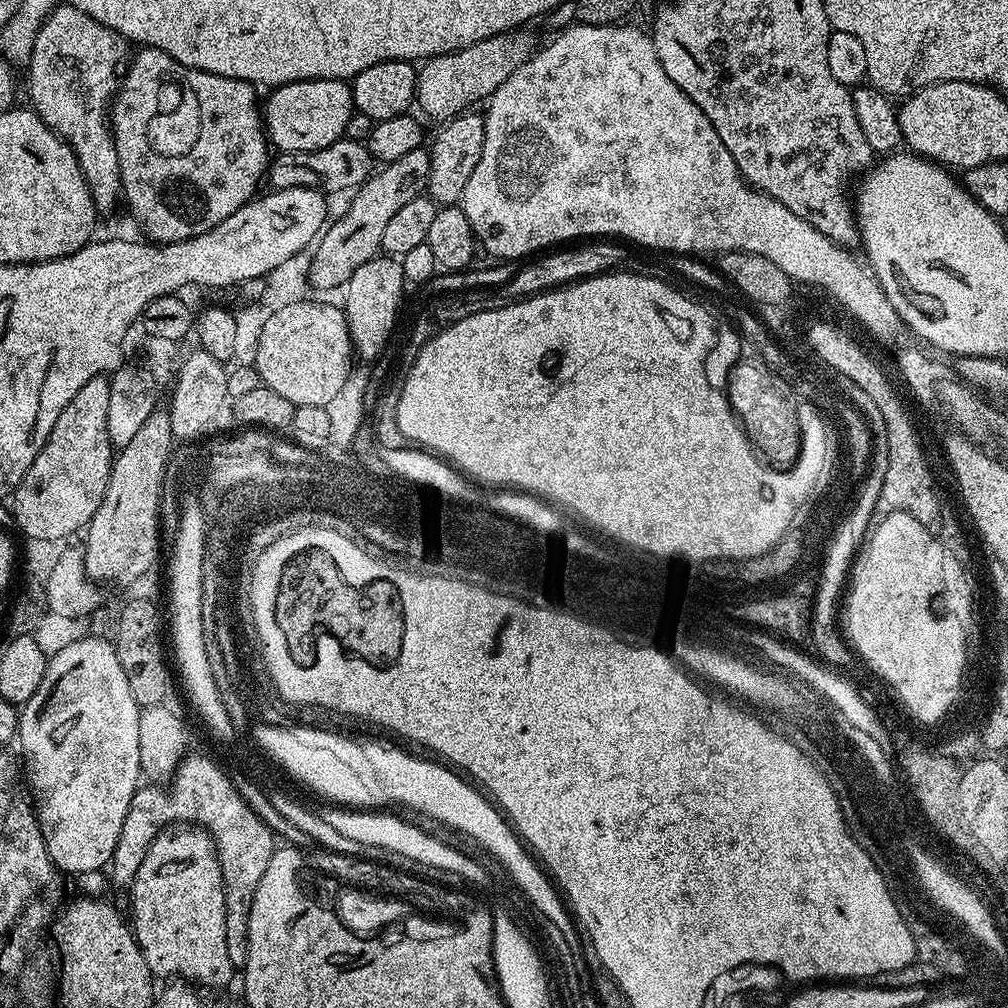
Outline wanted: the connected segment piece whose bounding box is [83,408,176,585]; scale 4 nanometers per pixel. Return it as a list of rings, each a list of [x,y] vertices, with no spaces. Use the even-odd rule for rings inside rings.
[[[156,408],[129,444],[115,455],[106,494],[85,533],[85,570],[92,581],[135,585],[141,578],[140,572],[152,560],[160,560],[162,490],[175,440],[172,423],[169,418],[160,418]]]

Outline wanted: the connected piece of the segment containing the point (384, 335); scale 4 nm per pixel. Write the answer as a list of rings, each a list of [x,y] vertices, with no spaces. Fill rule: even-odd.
[[[377,254],[370,262],[362,262],[350,274],[342,289],[344,317],[348,320],[348,333],[355,355],[367,362],[375,362],[385,351],[388,339],[396,328],[396,315],[400,312],[400,299],[404,296],[406,279],[399,259],[387,254]]]

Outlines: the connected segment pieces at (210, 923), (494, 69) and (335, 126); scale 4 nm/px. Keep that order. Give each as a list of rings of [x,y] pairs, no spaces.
[[[168,826],[165,828],[168,829],[165,832],[158,833],[153,840],[151,837],[150,843],[144,849],[142,866],[138,866],[138,874],[134,874],[134,882],[130,889],[130,895],[132,895],[130,927],[136,933],[136,941],[146,958],[146,966],[151,970],[153,977],[172,976],[168,978],[179,978],[181,981],[193,986],[199,986],[204,990],[212,990],[208,988],[224,988],[231,982],[234,969],[230,962],[230,953],[226,951],[226,898],[224,897],[222,870],[216,857],[216,847],[207,831],[199,826]]]
[[[528,30],[503,32],[474,46],[466,46],[457,52],[434,56],[431,60],[423,61],[416,78],[415,107],[417,109],[420,107],[426,115],[433,116],[434,119],[440,120],[439,122],[447,122],[452,117],[469,111],[479,100],[480,103],[487,101],[492,92],[498,90],[498,86],[502,86],[502,82],[506,82],[506,78],[510,78],[510,74],[514,74],[514,70],[518,70],[518,66],[522,66],[537,51],[538,43],[536,44],[535,38],[524,31]]]
[[[303,80],[278,84],[271,89],[268,101],[262,104],[264,131],[273,149],[280,152],[309,152],[322,150],[334,141],[341,139],[346,130],[346,122],[354,111],[351,87],[343,80]]]

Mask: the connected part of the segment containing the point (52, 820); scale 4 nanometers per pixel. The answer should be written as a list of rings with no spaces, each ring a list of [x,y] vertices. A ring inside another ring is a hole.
[[[84,634],[81,640],[69,639],[60,650],[48,656],[46,674],[42,682],[38,682],[38,690],[34,690],[32,697],[22,706],[22,711],[18,716],[18,745],[20,744],[21,750],[24,751],[22,764],[26,769],[26,780],[30,785],[30,796],[34,801],[36,819],[40,821],[46,850],[54,866],[61,873],[99,872],[111,861],[112,851],[118,842],[118,834],[122,834],[122,822],[126,822],[126,814],[130,810],[130,798],[134,798],[136,789],[142,784],[140,755],[138,754],[138,722],[141,711],[140,705],[134,702],[134,694],[130,694],[130,685],[126,682],[122,662],[118,662],[115,643],[111,639],[91,634]]]

